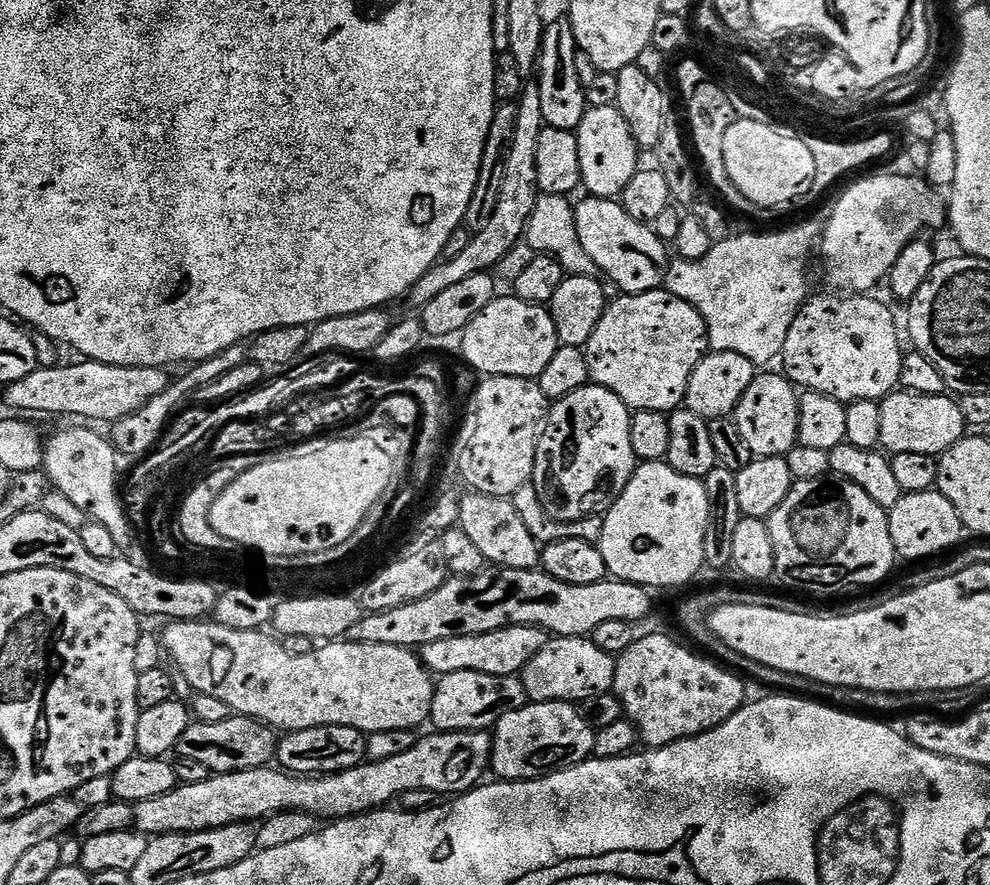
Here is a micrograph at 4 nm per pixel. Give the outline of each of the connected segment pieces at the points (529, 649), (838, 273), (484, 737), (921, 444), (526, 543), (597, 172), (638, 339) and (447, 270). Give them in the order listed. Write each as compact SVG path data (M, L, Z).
M534 626L499 628L490 634L455 636L430 642L422 649L422 659L429 672L437 677L454 674L458 670L474 670L495 676L514 676L523 673L530 658L534 658L534 654L538 654L538 650L542 650L542 646L546 646L549 639L549 633L543 628Z
M910 174L912 176L868 176L865 180L856 180L844 193L840 196L840 201L836 204L836 209L832 212L832 217L828 220L828 225L822 228L822 239L818 244L818 252L824 255L824 264L828 267L828 280L833 284L833 289L839 290L844 294L868 294L873 291L872 287L876 283L883 281L891 272L893 266L898 262L898 254L902 254L902 250L906 250L906 246L911 244L913 240L921 235L923 228L940 228L946 224L946 204L940 201L941 193L937 191L931 184L919 175Z
M433 731L432 736L421 735L415 746L410 750L406 750L406 754L398 754L394 758L386 758L382 762L365 762L359 764L356 768L351 768L345 772L338 772L335 774L320 774L315 778L307 776L297 776L289 774L283 770L277 770L272 766L265 766L262 768L251 768L245 772L222 772L219 774L209 775L207 780L196 781L193 784L180 784L177 787L171 788L166 794L162 794L158 798L150 798L149 800L139 800L137 804L131 809L132 818L135 827L139 831L147 834L149 837L163 836L166 832L201 832L207 828L221 828L227 824L243 824L245 822L256 822L261 818L272 816L273 813L280 813L283 810L302 811L309 813L316 818L322 816L332 816L328 818L343 818L346 816L358 816L361 812L371 812L373 810L383 809L391 802L395 796L400 796L403 792L452 792L448 794L463 794L479 785L485 779L486 773L489 771L492 763L492 737L487 731L482 732L438 732Z
M897 390L880 401L880 409L882 410L880 442L892 454L926 454L939 458L966 435L966 425L959 403L948 394L931 396Z
M469 491L460 496L459 528L466 538L478 546L489 565L516 570L539 569L541 545L535 536L526 530L526 522L522 522L522 514L513 506L511 499L503 496L487 496L481 492Z
M614 106L588 108L575 133L578 138L578 162L582 162L580 182L583 191L589 196L619 197L642 164L641 149L637 148L636 139L630 134L626 118L622 118Z
M655 288L652 292L634 292L620 294L605 308L594 334L590 334L586 345L588 357L588 375L601 388L609 388L629 409L641 412L654 410L671 414L684 404L690 374L698 362L709 351L706 322L694 306L682 302L664 288Z
M525 83L515 106L514 142L510 142L508 152L504 156L498 206L494 206L490 222L472 232L472 241L466 246L466 250L462 250L462 254L458 254L458 258L441 259L433 264L429 272L422 274L422 278L418 278L418 282L406 297L407 303L412 303L416 310L422 310L427 304L434 302L434 298L438 298L442 290L450 290L450 286L466 282L470 274L495 269L497 262L506 258L506 254L510 254L510 250L514 250L514 246L525 239L530 214L534 214L534 206L541 195L538 186L538 138L546 125L542 118L542 94L539 83Z

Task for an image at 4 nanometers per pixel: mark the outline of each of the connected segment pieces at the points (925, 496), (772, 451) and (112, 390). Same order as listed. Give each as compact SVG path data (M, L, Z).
M938 490L905 494L898 506L888 512L888 525L890 538L894 538L897 557L904 559L905 556L908 560L916 560L912 562L924 562L947 553L952 550L947 548L954 547L959 542L960 535L965 535L966 532L958 510L954 510L952 503Z
M757 374L754 382L750 382L750 390L742 394L742 402L738 402L734 413L738 430L742 430L742 438L746 438L746 446L750 446L753 457L787 457L789 450L798 443L799 417L800 397L792 381L783 374Z
M87 358L79 362L61 362L52 369L36 367L26 378L3 389L5 402L20 414L41 412L44 416L81 416L79 419L84 422L111 422L146 406L150 398L158 398L170 381L169 373L163 368L114 366Z

